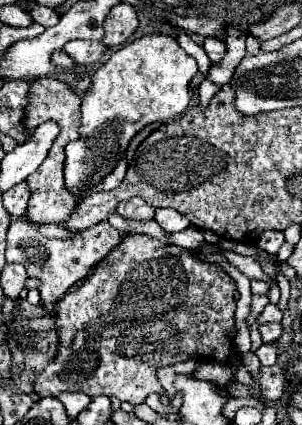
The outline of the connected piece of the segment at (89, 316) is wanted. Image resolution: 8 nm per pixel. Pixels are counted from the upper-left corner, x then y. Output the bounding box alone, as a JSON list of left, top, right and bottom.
[35,234,239,406]

